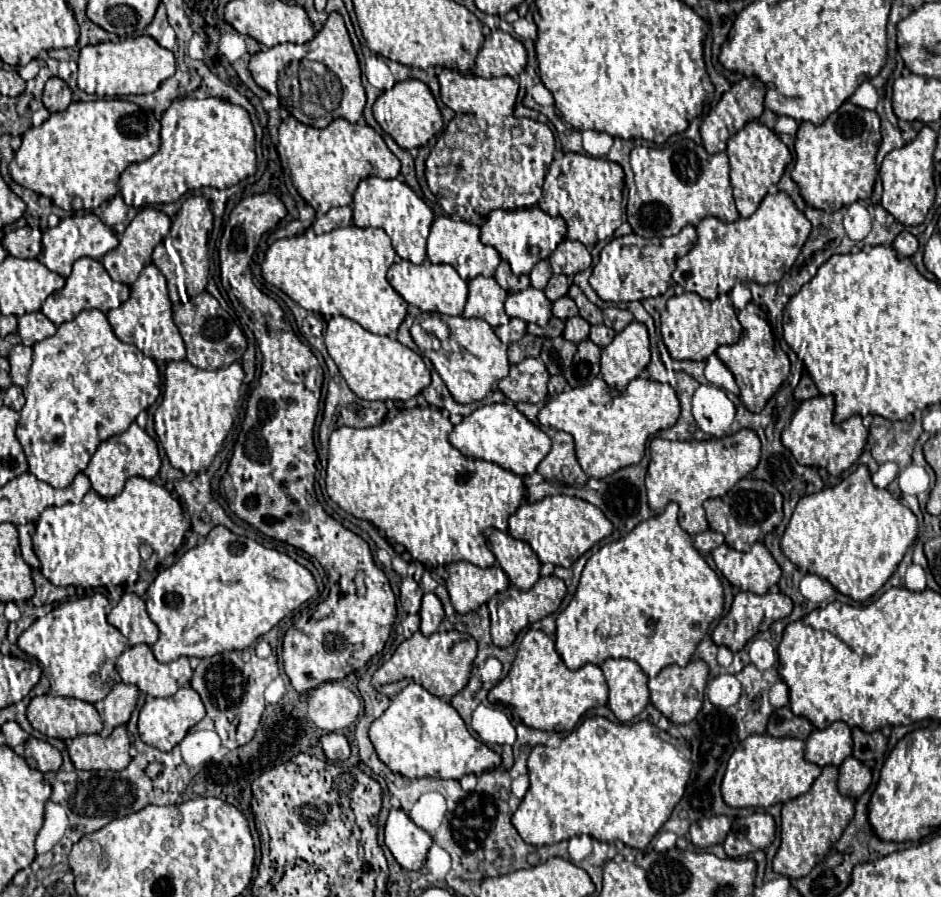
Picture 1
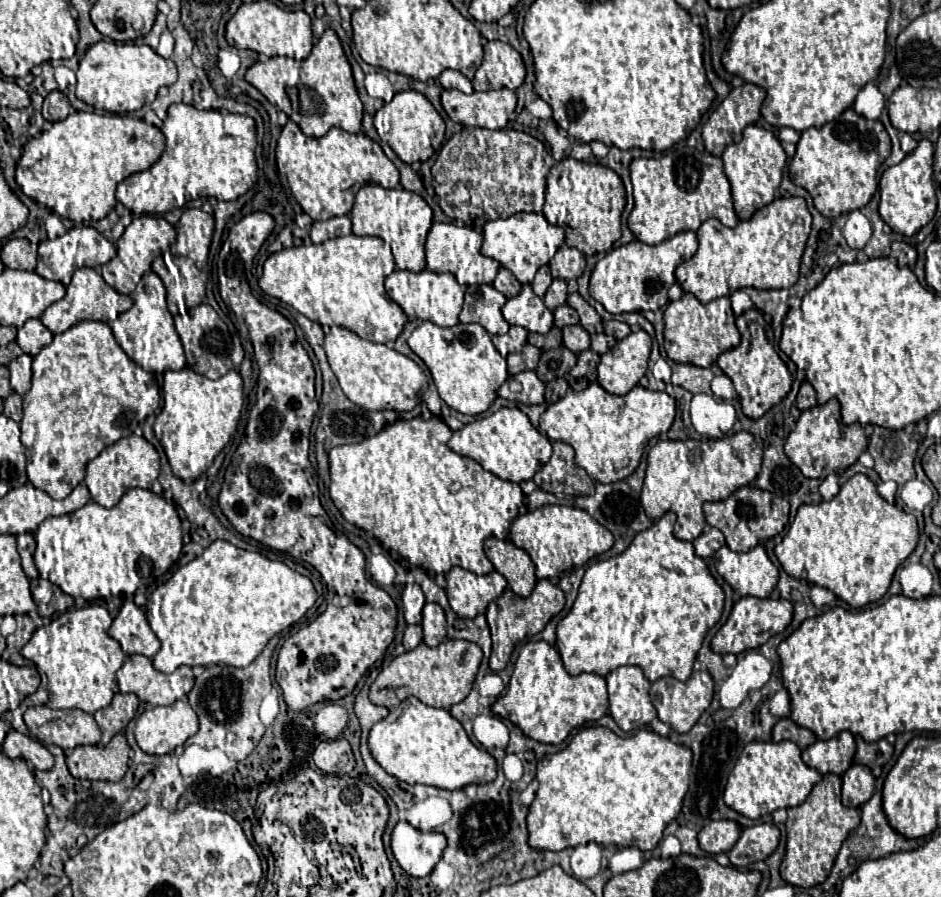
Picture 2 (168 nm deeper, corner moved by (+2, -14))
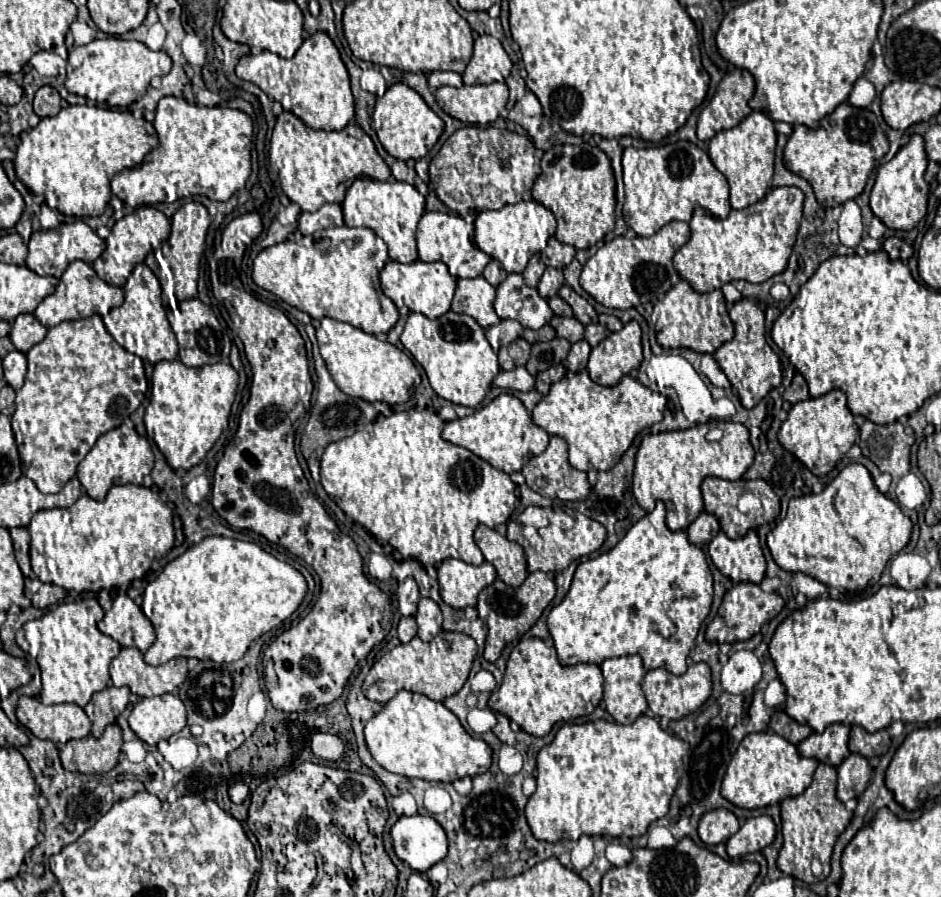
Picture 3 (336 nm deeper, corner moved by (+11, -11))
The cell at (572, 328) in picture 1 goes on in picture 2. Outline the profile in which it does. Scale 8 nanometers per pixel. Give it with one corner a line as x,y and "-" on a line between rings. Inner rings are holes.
565,326
563,328
563,344
571,352
579,354
579,352
583,352
583,350
589,348
589,334
581,326

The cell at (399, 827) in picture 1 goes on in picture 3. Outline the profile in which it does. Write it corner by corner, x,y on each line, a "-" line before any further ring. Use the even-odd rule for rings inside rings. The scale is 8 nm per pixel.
430,815
400,817
392,827
396,855
412,869
424,873
448,853
448,839
442,825

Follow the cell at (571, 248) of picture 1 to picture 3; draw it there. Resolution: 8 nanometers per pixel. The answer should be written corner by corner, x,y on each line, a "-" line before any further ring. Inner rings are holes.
550,237
548,239
548,245
544,251
540,251
540,257
542,261
548,265
548,267
554,267
554,269
564,269
576,255
576,249
572,245
566,245
566,243
560,243
558,239

